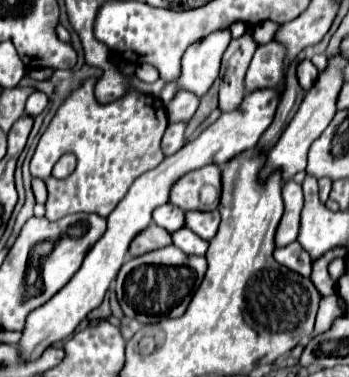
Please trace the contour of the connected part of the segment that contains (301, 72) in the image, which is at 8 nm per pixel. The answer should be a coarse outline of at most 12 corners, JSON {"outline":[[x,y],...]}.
{"outline":[[310,59],[296,65],[296,77],[304,91],[314,85],[318,69]]}

